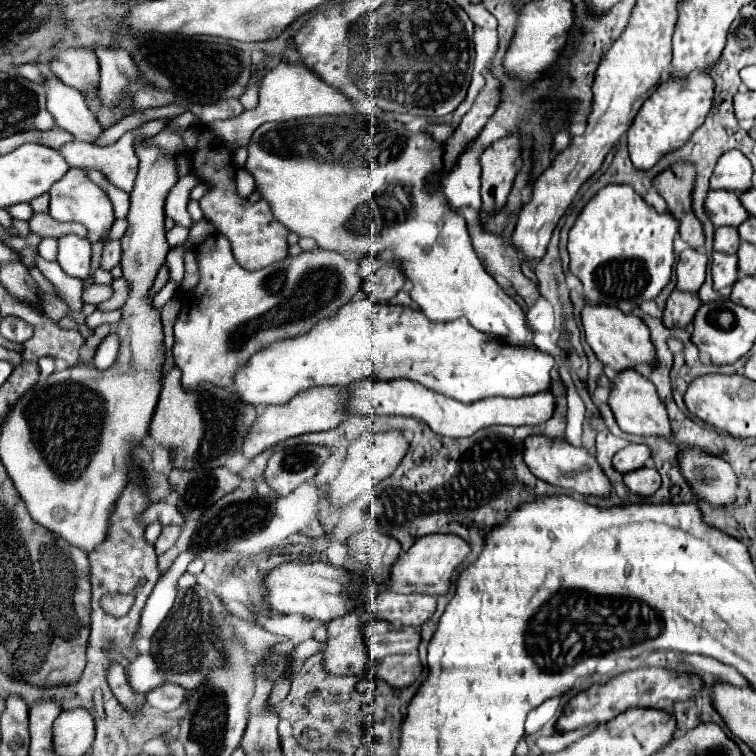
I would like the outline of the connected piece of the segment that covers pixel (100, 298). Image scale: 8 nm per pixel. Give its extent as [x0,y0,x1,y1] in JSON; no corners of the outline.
[83,284,113,304]

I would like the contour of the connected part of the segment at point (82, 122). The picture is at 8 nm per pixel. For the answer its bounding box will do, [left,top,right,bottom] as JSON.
[43,72,103,142]

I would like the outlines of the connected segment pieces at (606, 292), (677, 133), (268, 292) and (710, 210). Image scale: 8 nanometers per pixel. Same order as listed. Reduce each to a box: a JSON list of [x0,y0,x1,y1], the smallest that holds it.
[[569,184,677,312],[629,72,713,170],[173,234,361,388],[705,190,749,228]]

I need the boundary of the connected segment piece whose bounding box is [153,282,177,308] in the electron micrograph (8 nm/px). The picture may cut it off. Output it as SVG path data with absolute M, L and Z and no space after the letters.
M167 282L167 284L155 294L155 298L153 298L153 306L155 306L155 308L161 308L161 306L175 294L175 290L177 290L177 284Z

